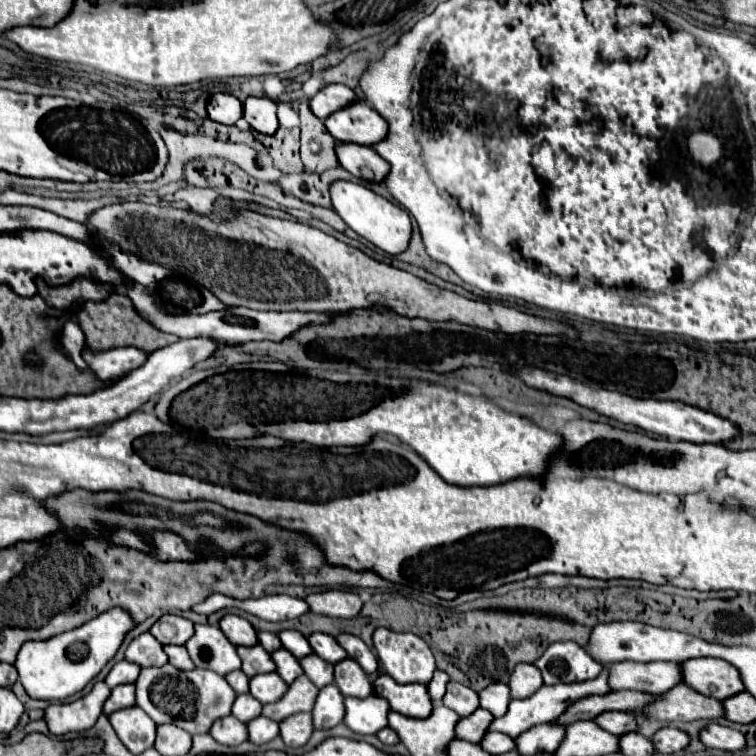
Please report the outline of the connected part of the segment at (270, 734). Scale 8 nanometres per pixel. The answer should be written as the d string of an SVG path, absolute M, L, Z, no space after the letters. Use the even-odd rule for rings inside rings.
M258 716L256 720L248 722L248 732L250 732L250 738L248 738L250 742L264 744L278 736L278 724L266 716Z

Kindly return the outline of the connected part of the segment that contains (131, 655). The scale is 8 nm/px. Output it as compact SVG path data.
M144 632L126 650L126 660L144 666L164 666L168 662L168 656L162 650L162 644L150 634Z

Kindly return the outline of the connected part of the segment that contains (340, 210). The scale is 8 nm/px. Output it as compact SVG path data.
M334 182L330 186L330 194L332 194L332 204L336 214L362 238L370 240L374 246L378 246L380 250L388 252L388 254L402 254L408 248L410 236L412 236L412 224L410 224L410 216L406 210L402 210L400 206L392 204L390 200L378 196L376 192L368 190L362 184L354 184L354 182Z

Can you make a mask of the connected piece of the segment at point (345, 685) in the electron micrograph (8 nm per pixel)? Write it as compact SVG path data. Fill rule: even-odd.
M352 658L340 660L334 664L334 678L336 686L344 696L356 696L356 698L366 698L374 692L370 676L360 668L360 664Z

